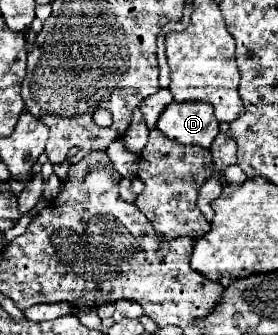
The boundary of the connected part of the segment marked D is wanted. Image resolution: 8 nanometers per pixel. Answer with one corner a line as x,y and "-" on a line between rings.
174,101
160,115
158,129
168,135
168,139
176,139
182,145
198,145
208,149
218,135
218,119
208,103

